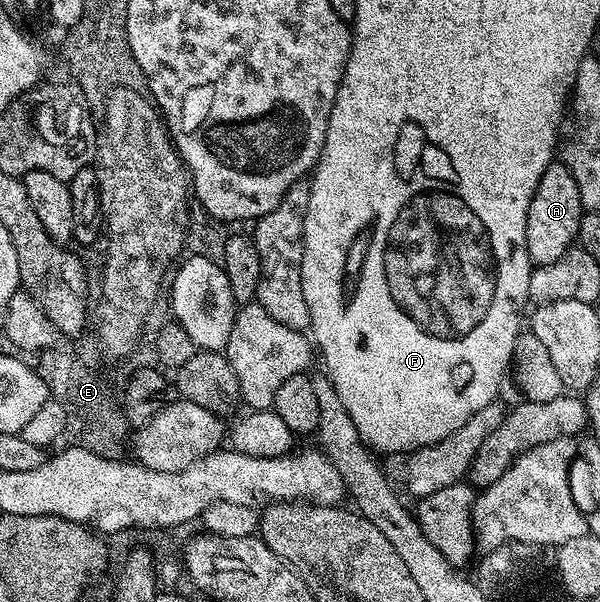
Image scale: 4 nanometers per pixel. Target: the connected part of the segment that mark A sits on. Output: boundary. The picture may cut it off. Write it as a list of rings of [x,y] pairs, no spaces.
[[[560,160],[551,162],[548,168],[544,168],[544,176],[540,176],[540,184],[536,184],[532,204],[528,204],[526,247],[534,266],[552,264],[552,260],[560,260],[564,252],[572,249],[578,237],[583,213],[580,188],[576,188],[576,180],[572,180],[572,172],[568,172],[568,168]]]

